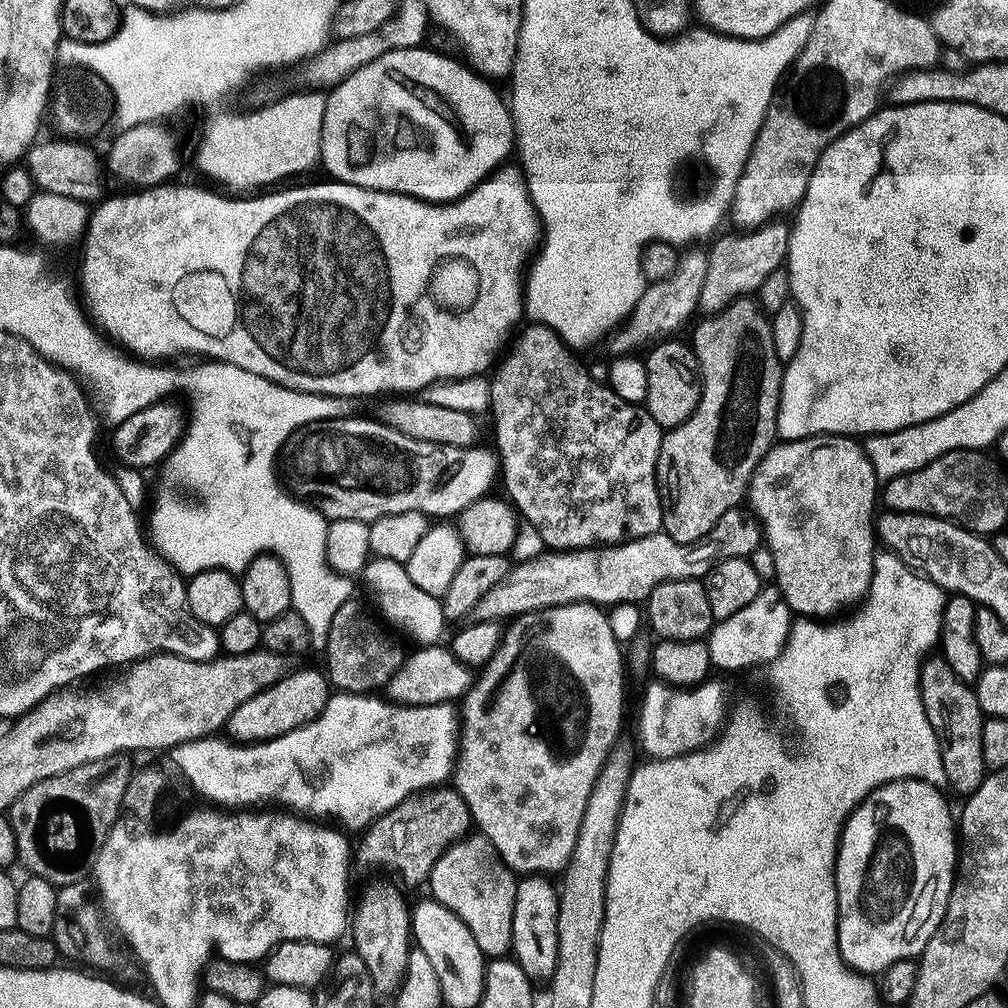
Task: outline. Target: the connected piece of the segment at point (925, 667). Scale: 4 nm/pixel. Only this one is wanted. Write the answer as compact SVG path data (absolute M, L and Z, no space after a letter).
M942 656L934 657L925 659L921 665L920 693L923 696L927 718L939 738L943 766L948 778L947 785L962 795L962 798L967 798L981 788L988 775L983 752L986 717L981 710L975 689L962 682Z

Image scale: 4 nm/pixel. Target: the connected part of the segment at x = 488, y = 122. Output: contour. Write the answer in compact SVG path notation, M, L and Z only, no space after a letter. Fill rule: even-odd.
M420 47L408 50L398 50L388 53L385 57L378 58L371 62L364 69L358 70L352 77L346 78L336 88L331 89L327 97L328 105L324 115L324 125L320 135L320 155L322 157L322 168L329 172L333 181L350 186L358 186L375 192L393 192L403 196L413 196L415 200L424 200L427 204L452 204L462 199L466 194L473 192L482 181L487 180L493 172L500 171L513 159L514 145L516 142L516 127L512 121L512 109L504 100L491 88L485 77L477 74L471 67L459 64L440 52L427 52L427 47Z

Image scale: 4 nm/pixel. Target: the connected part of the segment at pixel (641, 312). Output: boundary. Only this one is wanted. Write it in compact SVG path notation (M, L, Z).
M688 250L681 255L680 265L672 277L666 278L661 284L649 284L645 287L642 298L632 311L632 315L611 333L607 341L609 350L614 354L613 357L623 358L629 354L636 354L639 353L639 348L647 349L665 338L675 337L676 331L686 327L688 319L697 314L706 283L709 253L704 250L696 251L700 250Z

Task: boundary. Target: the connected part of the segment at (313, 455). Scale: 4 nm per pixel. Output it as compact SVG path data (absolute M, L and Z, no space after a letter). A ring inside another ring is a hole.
M379 419L322 420L311 430L301 430L287 445L282 468L286 473L286 484L299 499L312 505L324 515L325 520L345 520L369 526L394 514L422 514L429 518L456 518L474 502L485 499L492 487L497 487L502 476L500 457L495 451L475 446L455 448L452 445L432 445L415 441L399 433Z

